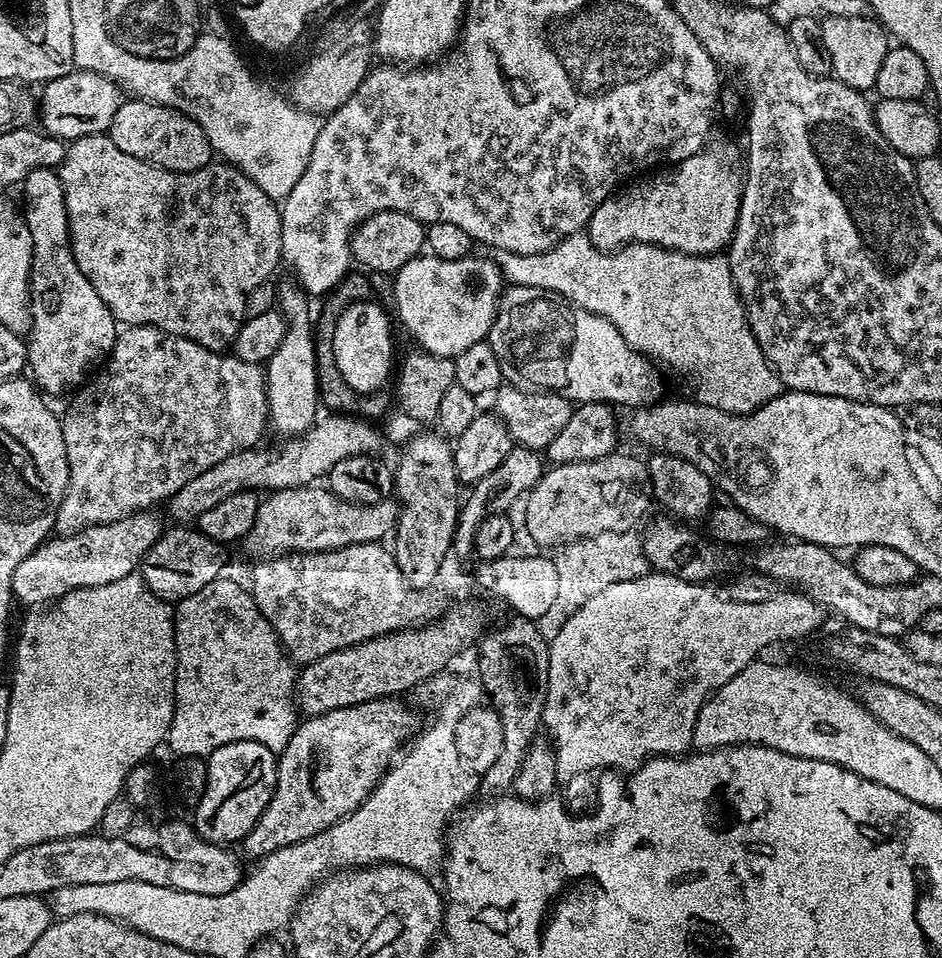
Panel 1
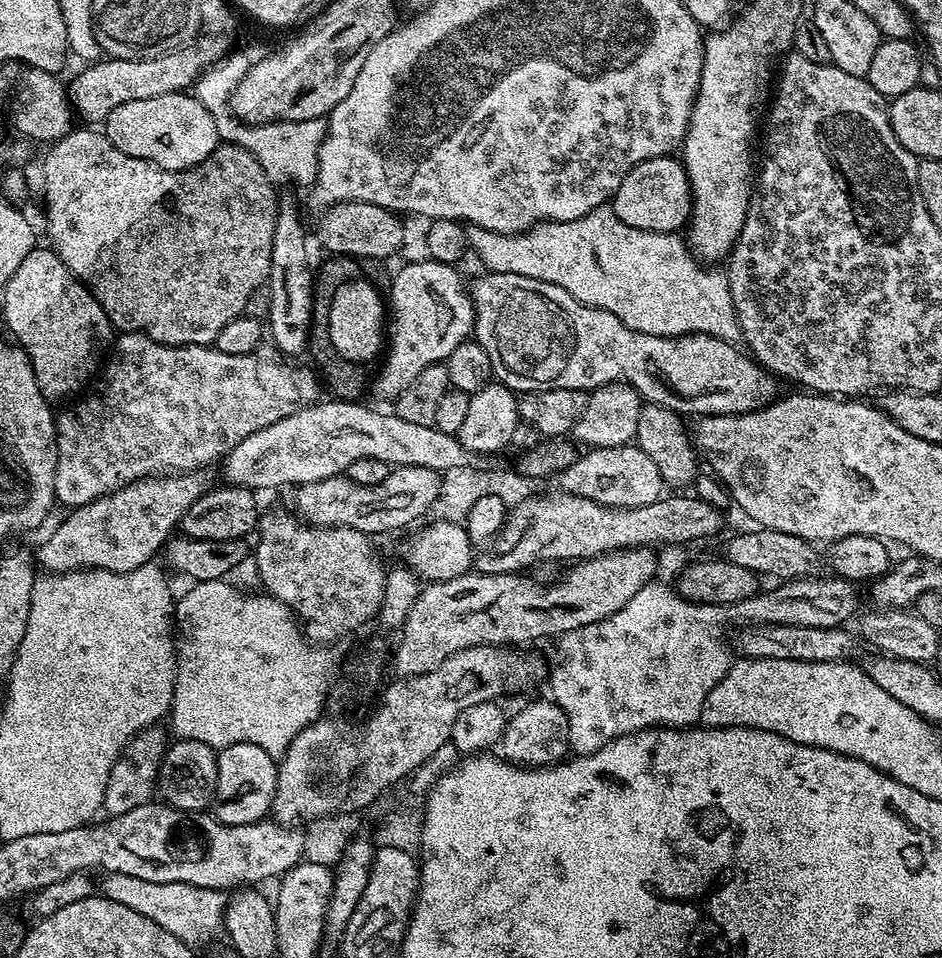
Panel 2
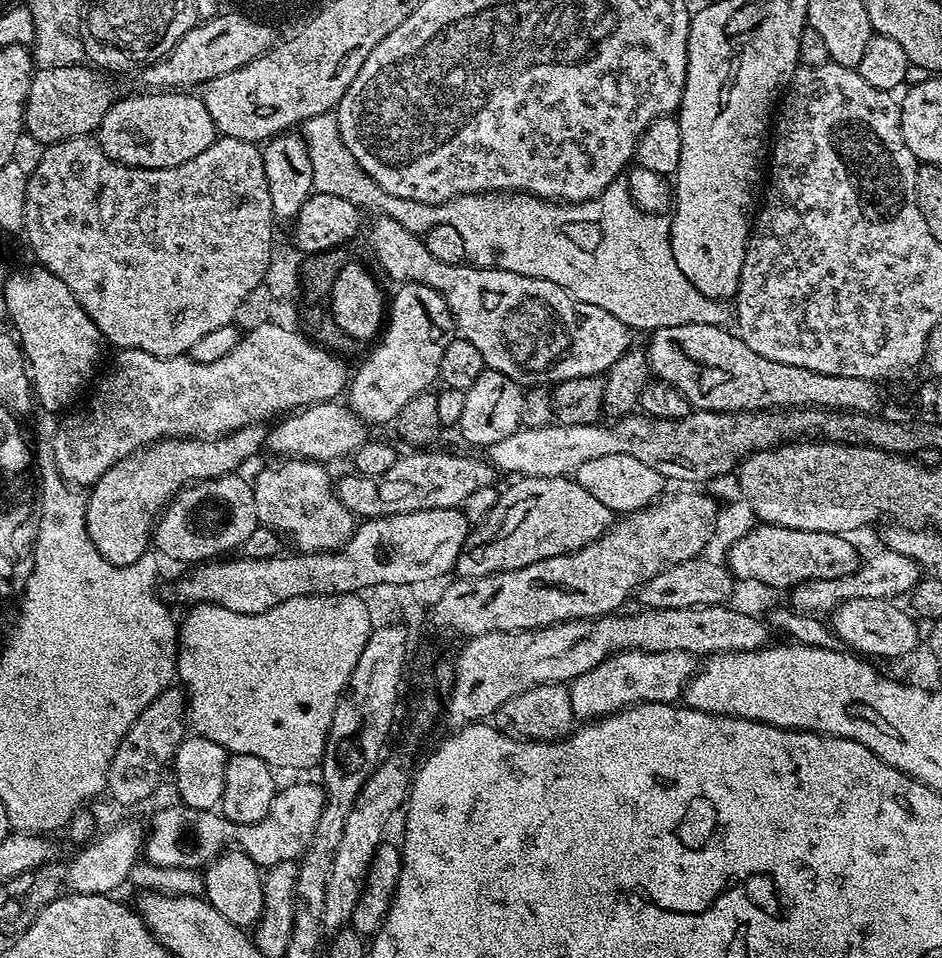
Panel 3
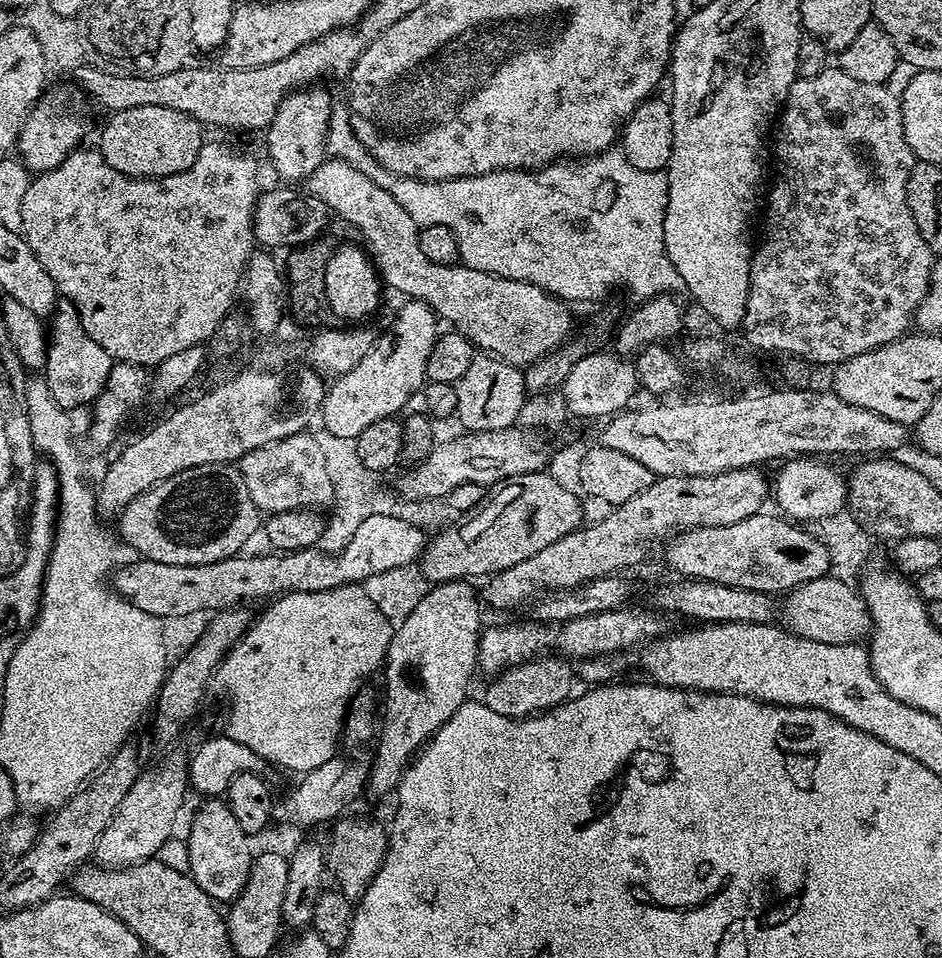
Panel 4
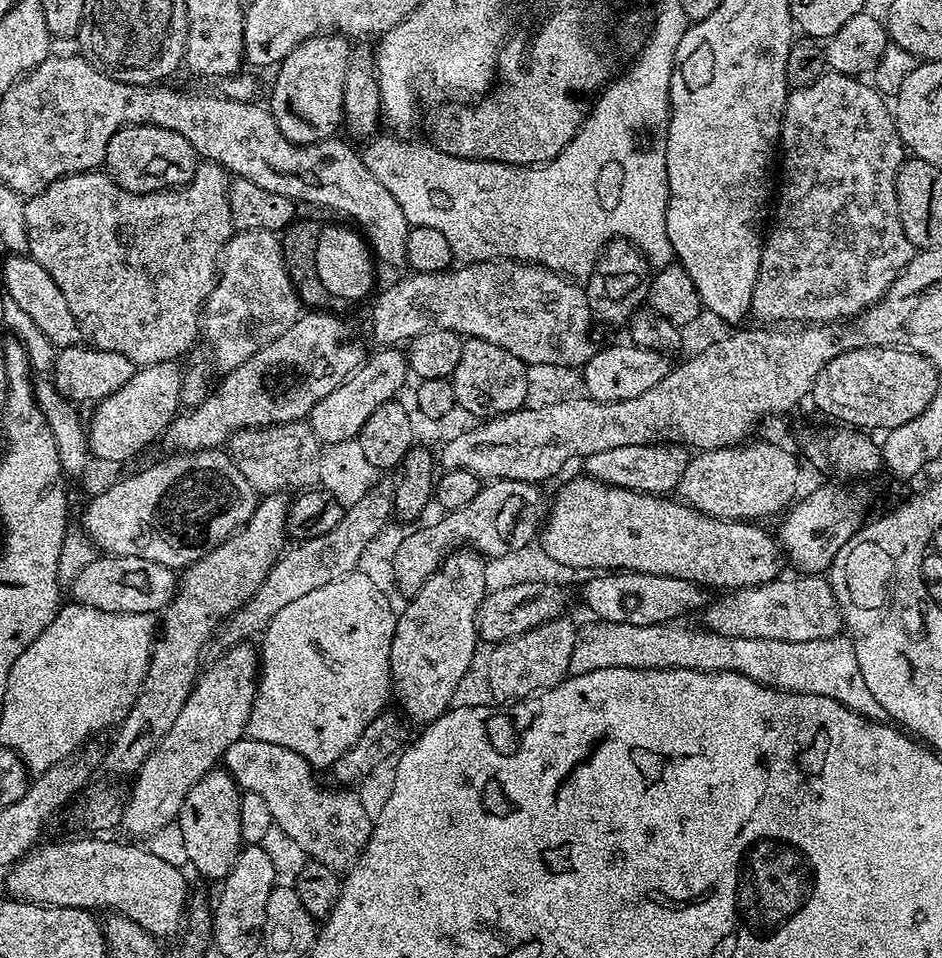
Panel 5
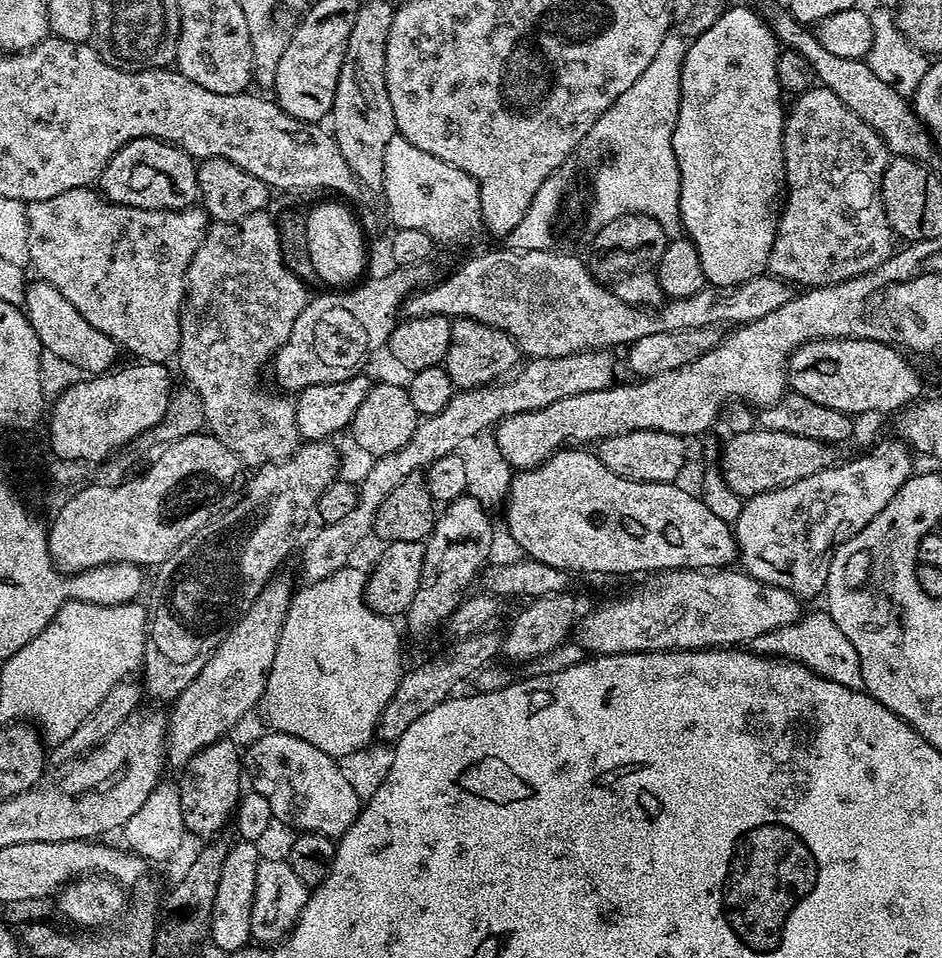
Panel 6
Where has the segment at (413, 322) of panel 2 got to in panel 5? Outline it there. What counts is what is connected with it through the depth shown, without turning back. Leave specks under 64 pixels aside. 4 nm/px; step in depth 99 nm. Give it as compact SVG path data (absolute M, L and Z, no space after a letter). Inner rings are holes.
M396 346L381 347L376 350L373 356L371 353L359 368L354 369L344 383L334 390L330 390L330 394L326 394L326 398L322 398L320 402L313 406L306 422L314 430L314 434L320 440L321 445L355 440L359 437L362 426L366 426L366 418L370 418L370 414L374 414L374 410L378 410L378 406L382 406L386 401L396 400L398 396L396 391L403 386L404 379L409 379L409 376L410 369L405 353Z

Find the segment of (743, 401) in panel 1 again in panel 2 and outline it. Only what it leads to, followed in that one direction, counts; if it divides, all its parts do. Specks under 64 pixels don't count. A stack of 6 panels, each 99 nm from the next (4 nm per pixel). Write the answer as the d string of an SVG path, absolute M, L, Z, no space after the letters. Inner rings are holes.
M611 207L595 208L577 220L554 222L546 220L535 224L527 232L503 236L473 224L467 225L468 247L485 264L488 272L522 274L522 278L538 278L554 286L562 286L580 304L601 308L614 314L623 324L642 334L655 336L687 336L701 332L717 336L719 340L736 342L741 339L740 323L730 298L728 277L723 271L705 266L692 255L685 237L674 232L638 230L638 226L626 226L612 213Z

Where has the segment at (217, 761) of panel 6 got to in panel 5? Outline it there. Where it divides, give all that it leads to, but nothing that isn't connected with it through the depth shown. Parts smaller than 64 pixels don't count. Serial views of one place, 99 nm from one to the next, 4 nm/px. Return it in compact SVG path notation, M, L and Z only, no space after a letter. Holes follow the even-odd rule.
M217 766L192 787L190 794L186 794L186 802L182 802L178 825L186 844L188 864L208 880L223 881L240 853L242 826L238 826L238 806L241 791L231 774Z

